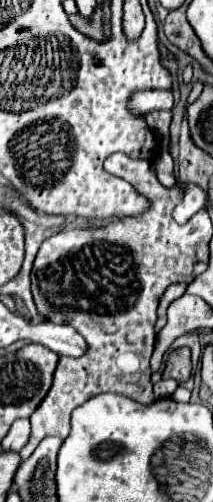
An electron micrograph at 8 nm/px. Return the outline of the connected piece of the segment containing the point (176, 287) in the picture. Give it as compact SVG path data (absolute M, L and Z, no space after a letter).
M177 282L177 284L171 284L171 286L165 290L165 294L163 294L161 302L159 302L157 332L165 326L165 320L167 320L167 308L169 308L169 304L171 304L173 300L177 300L179 296L183 296L183 294L185 294L185 288L187 288L187 282Z

